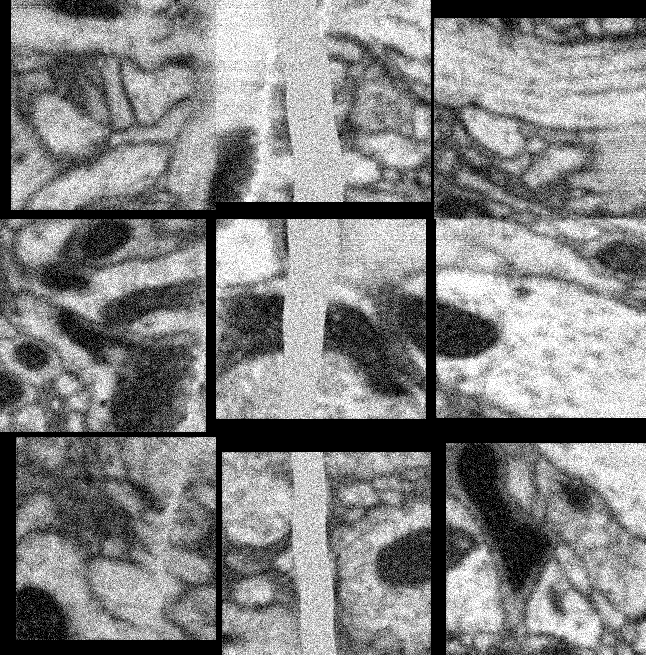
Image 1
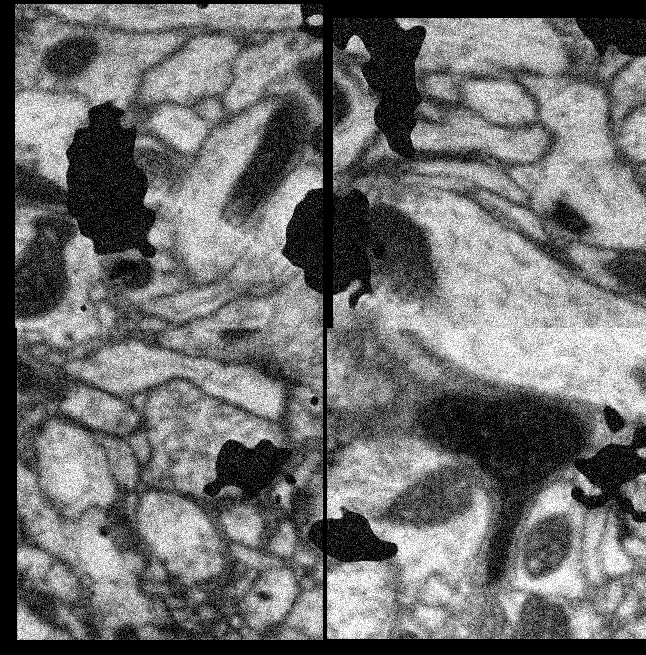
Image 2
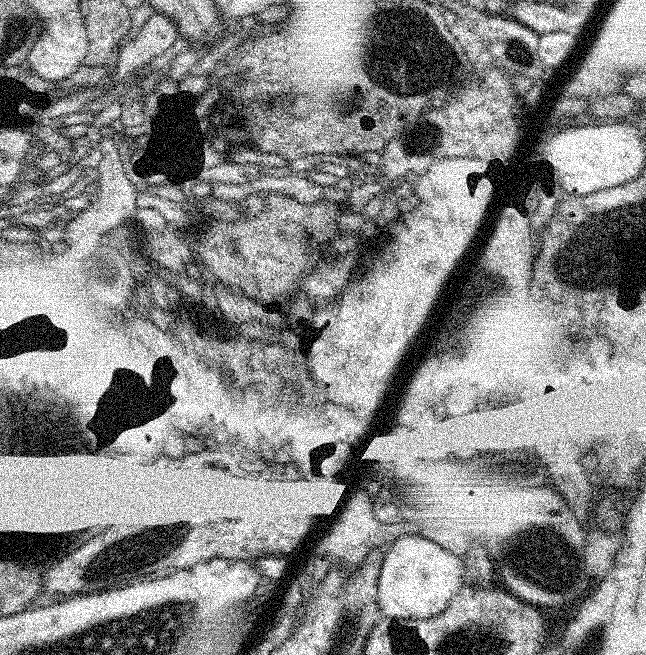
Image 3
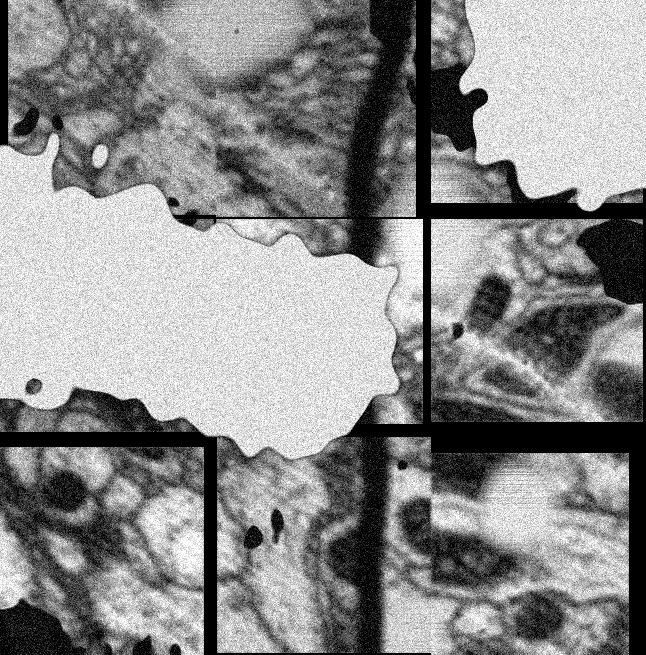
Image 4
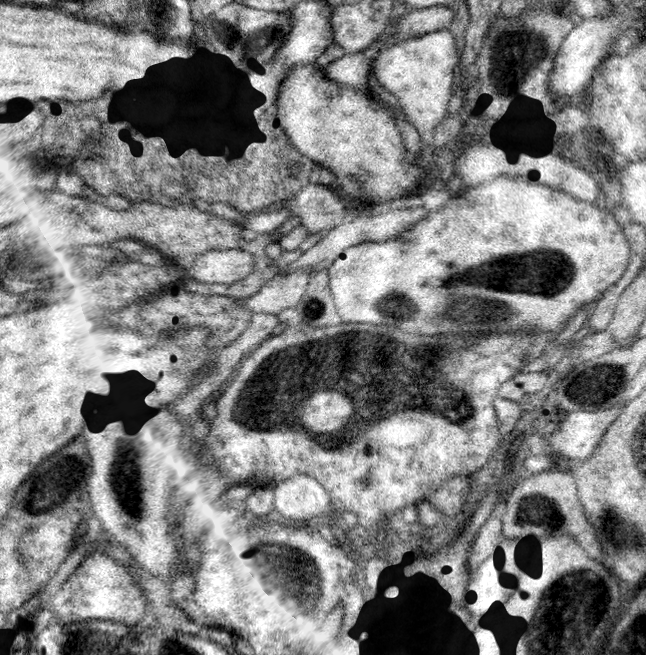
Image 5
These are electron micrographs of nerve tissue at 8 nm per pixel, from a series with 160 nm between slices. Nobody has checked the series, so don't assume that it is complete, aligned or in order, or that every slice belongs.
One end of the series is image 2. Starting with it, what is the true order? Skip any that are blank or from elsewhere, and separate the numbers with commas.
2, 1, 5, 3, 4

